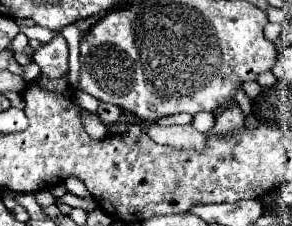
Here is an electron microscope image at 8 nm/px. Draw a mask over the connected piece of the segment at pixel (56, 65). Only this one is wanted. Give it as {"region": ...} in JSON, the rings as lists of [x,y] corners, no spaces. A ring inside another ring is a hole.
{"region":[[[55,36],[47,46],[43,46],[33,54],[33,62],[41,68],[43,76],[55,80],[55,78],[63,78],[69,70],[67,56],[69,56],[69,50],[67,50],[65,38]]]}

